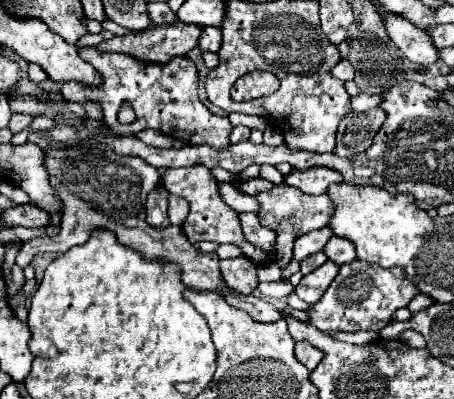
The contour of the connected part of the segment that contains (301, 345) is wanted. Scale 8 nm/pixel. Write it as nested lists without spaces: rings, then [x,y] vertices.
[[[296,342],[296,358],[308,368],[314,370],[318,366],[318,362],[324,358],[324,352],[318,350],[316,346],[308,344],[308,342]]]

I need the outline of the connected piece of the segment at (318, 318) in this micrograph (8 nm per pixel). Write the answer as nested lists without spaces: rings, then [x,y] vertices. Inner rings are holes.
[[[354,260],[350,264],[340,266],[338,276],[324,292],[322,300],[310,308],[310,324],[320,330],[344,330],[344,332],[358,332],[370,330],[380,332],[398,308],[408,306],[408,302],[420,294],[418,286],[410,282],[402,268],[380,268],[376,264]]]

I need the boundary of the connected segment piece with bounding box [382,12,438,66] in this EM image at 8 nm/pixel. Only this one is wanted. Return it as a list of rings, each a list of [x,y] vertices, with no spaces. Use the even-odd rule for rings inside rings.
[[[384,12],[382,16],[384,16],[388,36],[392,38],[392,42],[402,50],[402,54],[408,60],[422,64],[422,66],[434,64],[438,60],[438,50],[422,28],[416,28],[406,18],[400,18],[400,14]]]

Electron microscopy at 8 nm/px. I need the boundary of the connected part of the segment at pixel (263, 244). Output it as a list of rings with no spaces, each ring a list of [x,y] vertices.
[[[242,212],[240,214],[240,222],[242,222],[242,230],[244,236],[250,244],[262,248],[270,258],[276,256],[276,234],[264,226],[260,226],[256,214],[252,212]]]

